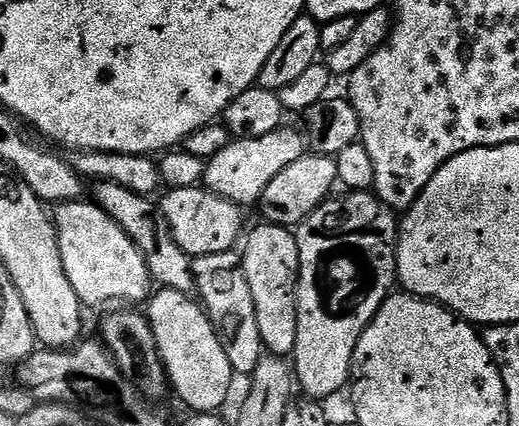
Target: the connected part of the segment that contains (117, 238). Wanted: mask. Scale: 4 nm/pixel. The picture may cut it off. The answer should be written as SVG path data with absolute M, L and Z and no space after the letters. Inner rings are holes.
M93 201L59 203L53 208L52 222L58 234L64 273L68 273L72 289L76 289L79 299L87 308L102 307L105 303L134 305L130 303L140 302L141 304L151 294L152 280L140 249L136 249L132 237L128 237L128 233L124 233L124 229L120 229L120 225L116 225L116 221L112 221L112 217L108 217L108 213L104 213L104 209L100 209L97 203Z

